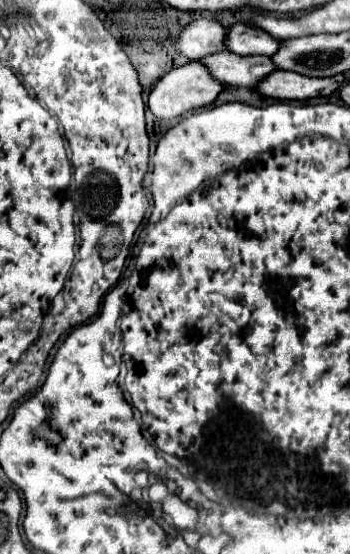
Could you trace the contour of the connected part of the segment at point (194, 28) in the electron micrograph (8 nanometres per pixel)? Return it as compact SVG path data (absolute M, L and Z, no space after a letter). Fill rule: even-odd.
M193 19L189 25L185 25L175 41L175 47L181 55L189 57L191 61L201 59L205 53L217 53L223 49L223 37L225 27L217 21L209 19Z

